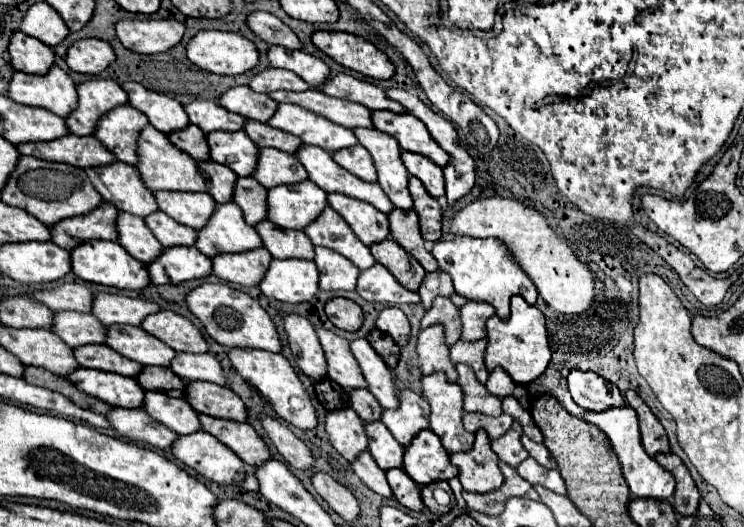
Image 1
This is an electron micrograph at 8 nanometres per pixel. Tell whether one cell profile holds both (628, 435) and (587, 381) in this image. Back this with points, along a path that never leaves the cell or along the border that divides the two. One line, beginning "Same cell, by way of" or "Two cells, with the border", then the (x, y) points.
Two cells, with the border (585, 411), (603, 412), (604, 410), (609, 410), (610, 408), (622, 407), (627, 405)

